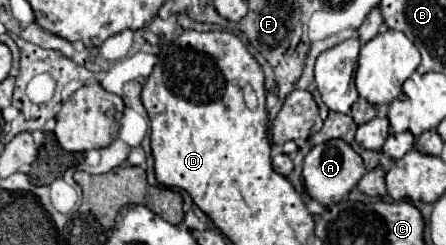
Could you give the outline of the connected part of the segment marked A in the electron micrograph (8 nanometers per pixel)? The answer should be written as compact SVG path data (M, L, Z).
M328 140L326 144L318 144L308 152L308 156L304 158L302 176L310 198L314 198L322 206L328 206L328 204L342 202L342 198L358 184L364 172L366 172L364 162L350 144L346 144L344 140Z

